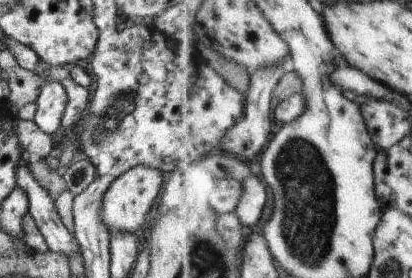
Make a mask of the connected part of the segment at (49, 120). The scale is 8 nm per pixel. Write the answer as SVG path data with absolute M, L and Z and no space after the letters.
M46 80L39 87L38 98L34 104L36 109L33 121L36 126L47 135L56 132L60 128L62 114L67 104L67 94L62 83Z

